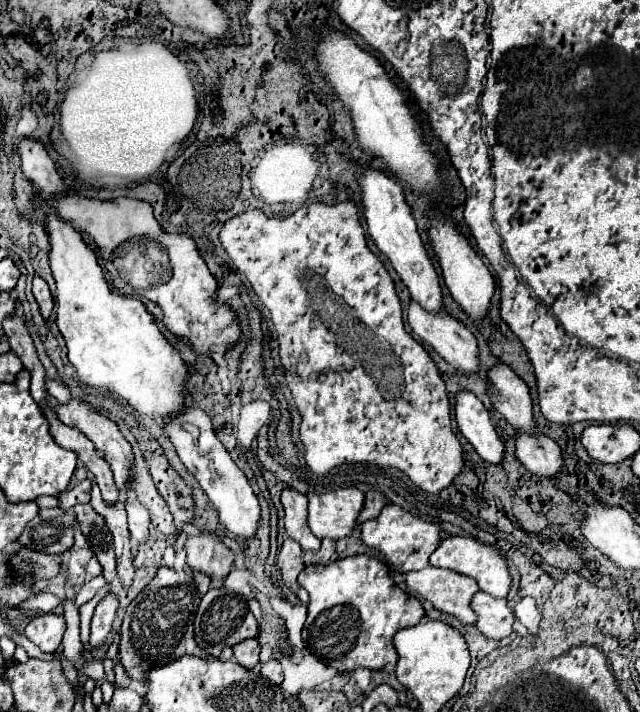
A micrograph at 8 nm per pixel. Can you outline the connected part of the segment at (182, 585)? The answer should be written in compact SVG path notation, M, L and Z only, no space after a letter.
M160 567L156 577L140 591L140 595L128 605L124 623L120 629L118 659L126 669L130 679L144 681L144 675L152 667L164 667L172 659L184 655L196 655L200 659L208 657L194 641L194 615L200 599L192 589L192 583L186 575L176 573L174 569Z

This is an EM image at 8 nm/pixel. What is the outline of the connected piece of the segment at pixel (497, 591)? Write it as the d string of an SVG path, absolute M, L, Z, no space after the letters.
M446 537L440 541L440 547L436 547L436 551L430 555L430 565L432 567L446 567L452 569L460 575L472 577L476 579L476 583L480 585L480 589L492 597L506 597L508 589L510 589L510 573L508 567L504 563L504 559L500 557L500 553L472 537Z

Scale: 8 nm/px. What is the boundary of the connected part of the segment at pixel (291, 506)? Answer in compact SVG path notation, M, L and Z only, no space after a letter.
M284 489L280 493L280 501L284 505L286 511L286 535L292 537L294 541L300 543L300 547L304 547L304 551L316 551L320 549L320 539L316 535L312 535L308 523L306 523L306 495L294 491L294 489Z

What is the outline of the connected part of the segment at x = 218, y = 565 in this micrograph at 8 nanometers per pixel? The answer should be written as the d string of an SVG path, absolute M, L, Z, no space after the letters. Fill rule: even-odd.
M206 531L200 537L190 535L186 539L186 553L188 567L208 575L212 579L212 585L220 585L232 571L232 551Z

